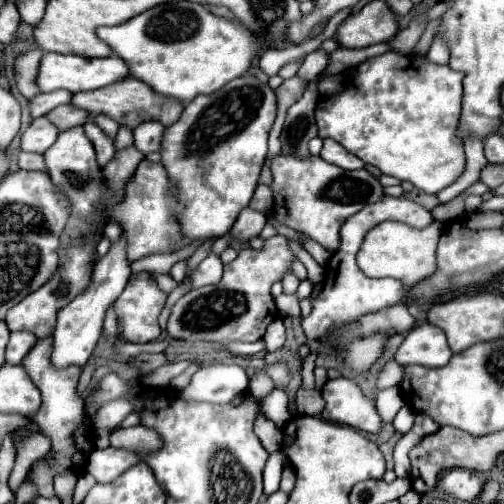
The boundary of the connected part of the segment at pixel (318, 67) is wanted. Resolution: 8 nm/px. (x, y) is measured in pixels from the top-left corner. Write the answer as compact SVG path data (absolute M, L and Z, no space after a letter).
M315 50L305 56L297 76L303 78L305 82L311 82L315 76L319 76L327 68L327 64L329 64L329 54L325 50Z

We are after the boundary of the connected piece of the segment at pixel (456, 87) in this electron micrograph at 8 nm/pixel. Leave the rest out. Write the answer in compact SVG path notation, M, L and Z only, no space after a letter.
M379 54L361 62L341 92L323 98L321 106L315 110L317 132L321 138L339 142L343 148L359 156L365 164L377 166L383 174L407 180L427 194L437 194L439 190L451 186L465 170L463 144L455 136L461 114L463 76L463 72L457 72L447 64L433 64L421 54Z

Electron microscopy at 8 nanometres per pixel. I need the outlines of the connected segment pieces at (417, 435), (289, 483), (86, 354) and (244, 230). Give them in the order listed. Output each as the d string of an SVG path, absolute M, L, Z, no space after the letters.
M417 414L415 418L415 426L411 428L411 432L407 432L395 446L395 472L397 476L407 476L409 474L409 464L407 464L407 452L419 444L425 436L435 434L439 430L439 424L425 416L425 414Z
M285 466L283 478L281 478L281 490L283 490L285 494L289 494L293 488L295 488L295 474L293 474L293 468L291 468L291 466Z
M121 236L117 244L111 246L109 254L105 258L99 258L93 272L93 284L87 292L77 296L69 306L65 306L57 316L57 328L53 332L53 350L51 350L51 364L55 368L85 368L87 360L91 358L103 330L103 318L107 306L119 298L119 294L125 290L125 284L131 276L131 268L125 256L125 238Z
M243 208L237 222L233 224L233 228L223 236L223 240L217 240L215 246L213 246L213 252L215 254L221 254L225 248L229 248L233 242L249 242L251 238L259 236L263 226L267 224L267 218L263 212L257 212L257 210L251 210L251 208Z

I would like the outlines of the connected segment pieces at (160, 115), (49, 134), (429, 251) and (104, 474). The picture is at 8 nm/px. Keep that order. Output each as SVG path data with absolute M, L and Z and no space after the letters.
M131 76L125 78L125 80L121 80L121 82L117 82L117 84L111 84L109 88L99 88L99 90L93 90L93 92L75 94L73 96L73 106L85 108L87 112L91 112L91 116L107 114L113 120L117 120L121 126L129 126L129 128L135 128L137 124L147 122L147 120L157 120L163 126L175 124L179 120L183 108L185 108L185 104L181 100L167 98L167 96L155 92L145 82L141 82L137 78L131 78Z
M41 116L41 118L35 118L33 124L25 130L21 138L21 148L25 152L43 154L55 144L57 136L59 136L59 128L53 122L49 122L45 116Z
M381 222L365 236L361 250L357 254L357 264L369 278L395 278L401 280L405 288L411 288L435 272L437 268L435 248L441 234L443 234L441 222L433 222L421 230L409 228L407 224L401 222Z
M105 448L105 450L95 450L85 464L85 470L95 476L97 482L109 482L115 480L119 474L123 474L127 468L133 464L141 462L133 452L121 452L117 448Z

